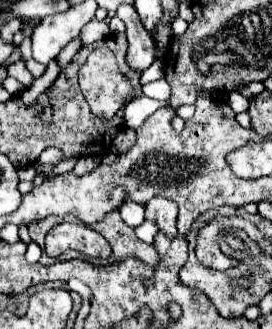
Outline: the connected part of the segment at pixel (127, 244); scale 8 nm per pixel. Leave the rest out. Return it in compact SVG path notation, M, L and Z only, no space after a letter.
M119 211L107 213L105 219L99 223L93 223L91 229L105 235L105 239L109 241L109 245L113 249L111 261L125 261L127 257L135 257L151 267L159 265L159 253L157 253L155 245L137 239L135 229L125 225Z

